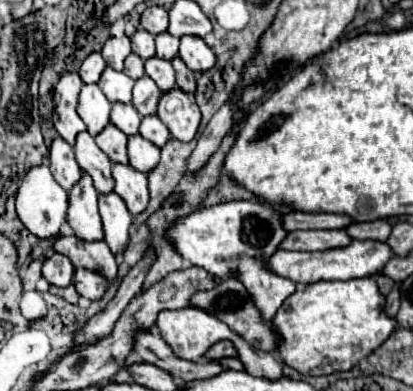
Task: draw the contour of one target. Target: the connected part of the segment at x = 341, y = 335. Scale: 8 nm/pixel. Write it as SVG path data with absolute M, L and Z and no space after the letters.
M374 277L312 283L304 291L296 291L294 295L290 295L290 299L282 303L282 307L272 319L274 327L282 331L282 351L278 351L278 355L286 365L294 367L302 375L330 375L336 371L348 371L392 335L396 319L386 315L384 305L386 297L380 293Z

